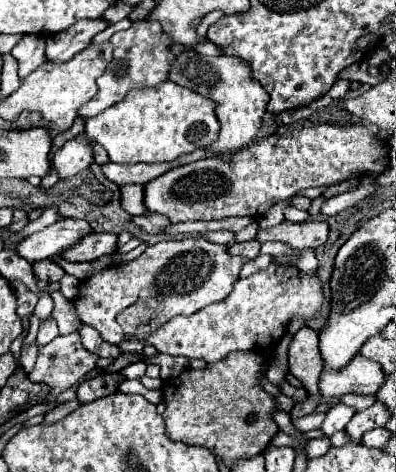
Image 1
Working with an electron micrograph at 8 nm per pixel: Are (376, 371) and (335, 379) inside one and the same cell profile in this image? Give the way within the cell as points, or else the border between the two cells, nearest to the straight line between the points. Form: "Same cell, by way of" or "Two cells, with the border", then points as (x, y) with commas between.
Same cell, by way of (351, 377)

